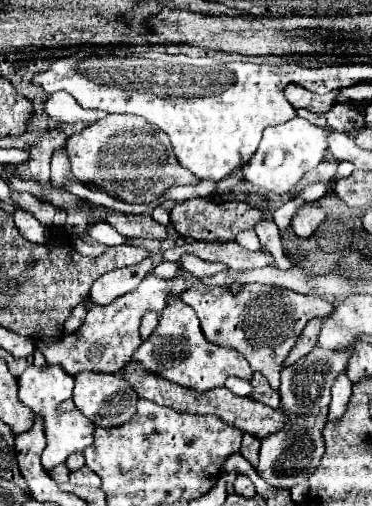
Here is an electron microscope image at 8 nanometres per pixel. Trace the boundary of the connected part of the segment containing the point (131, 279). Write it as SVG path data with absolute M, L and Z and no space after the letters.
M146 258L140 264L106 272L104 276L98 278L98 282L92 284L90 300L96 304L110 304L118 296L134 290L150 274L150 270L152 270L152 258Z

